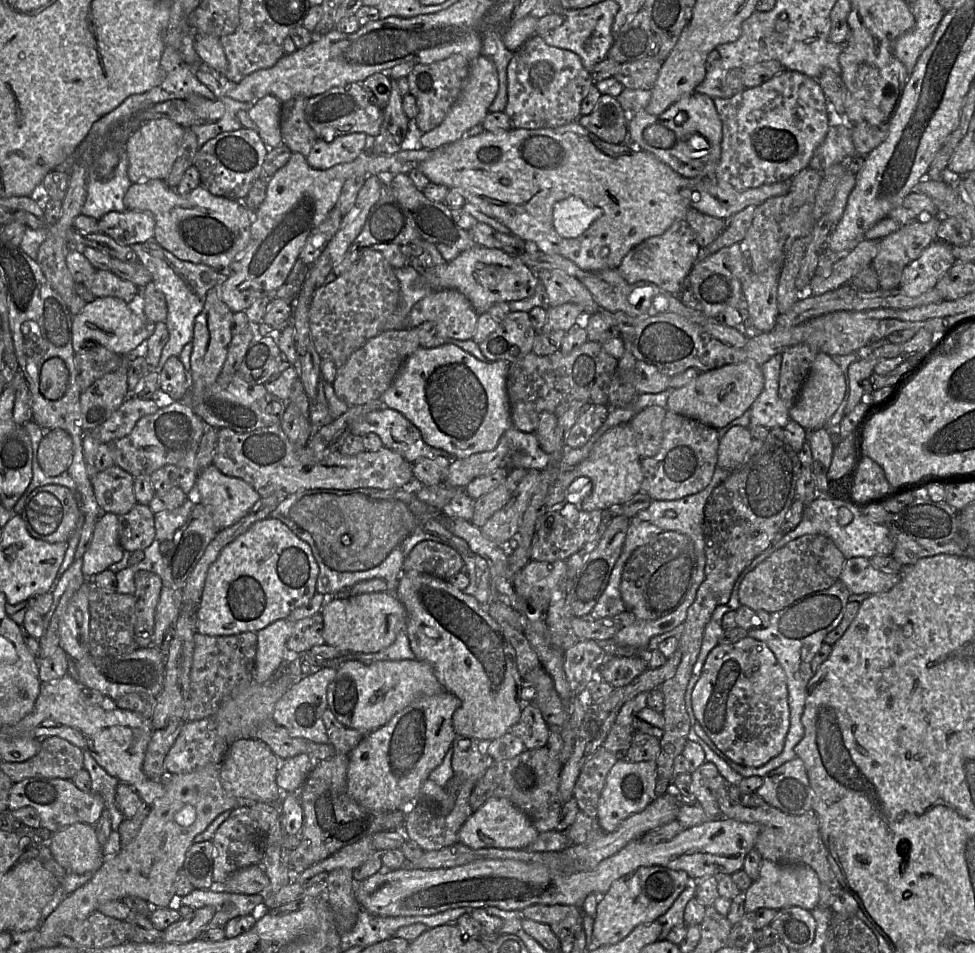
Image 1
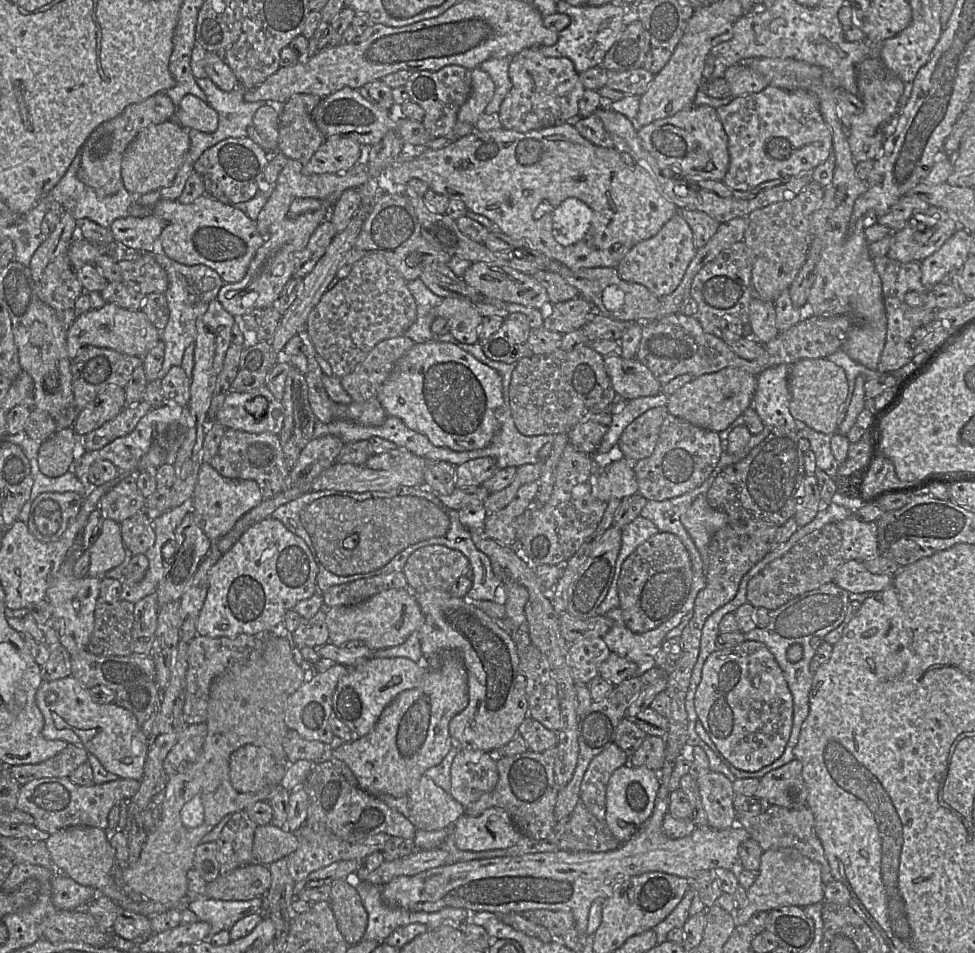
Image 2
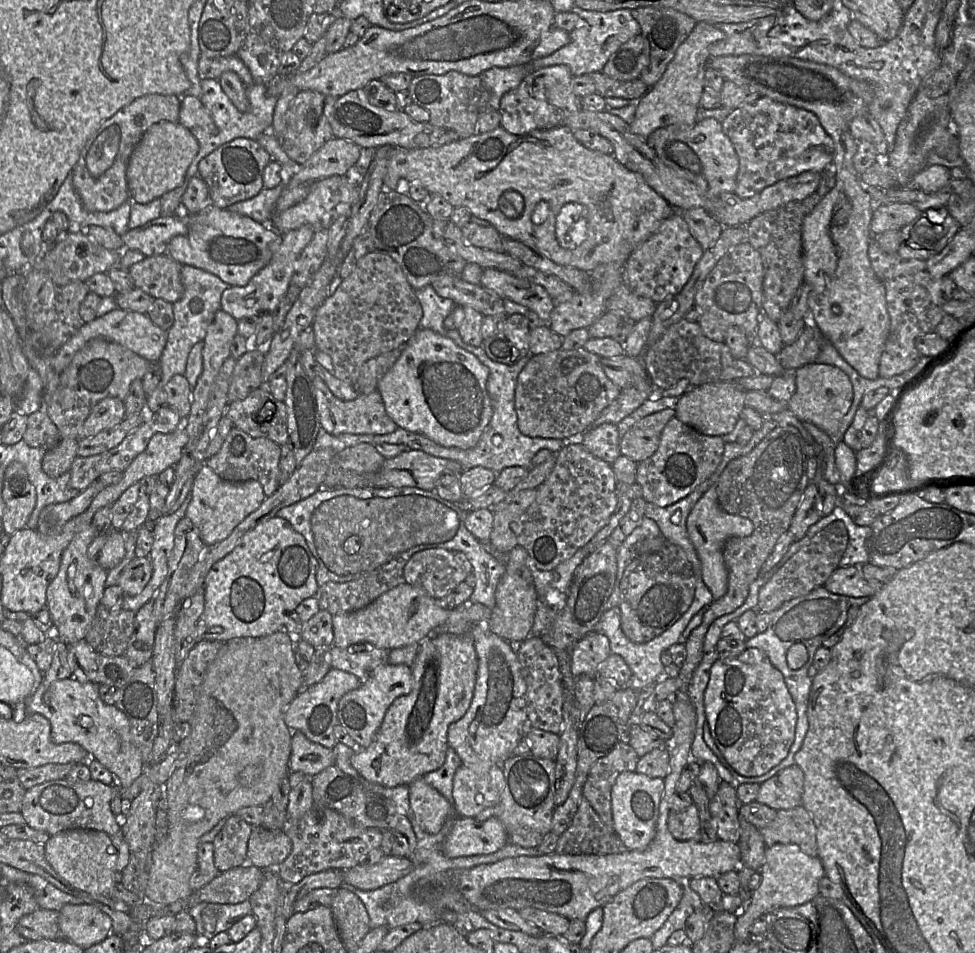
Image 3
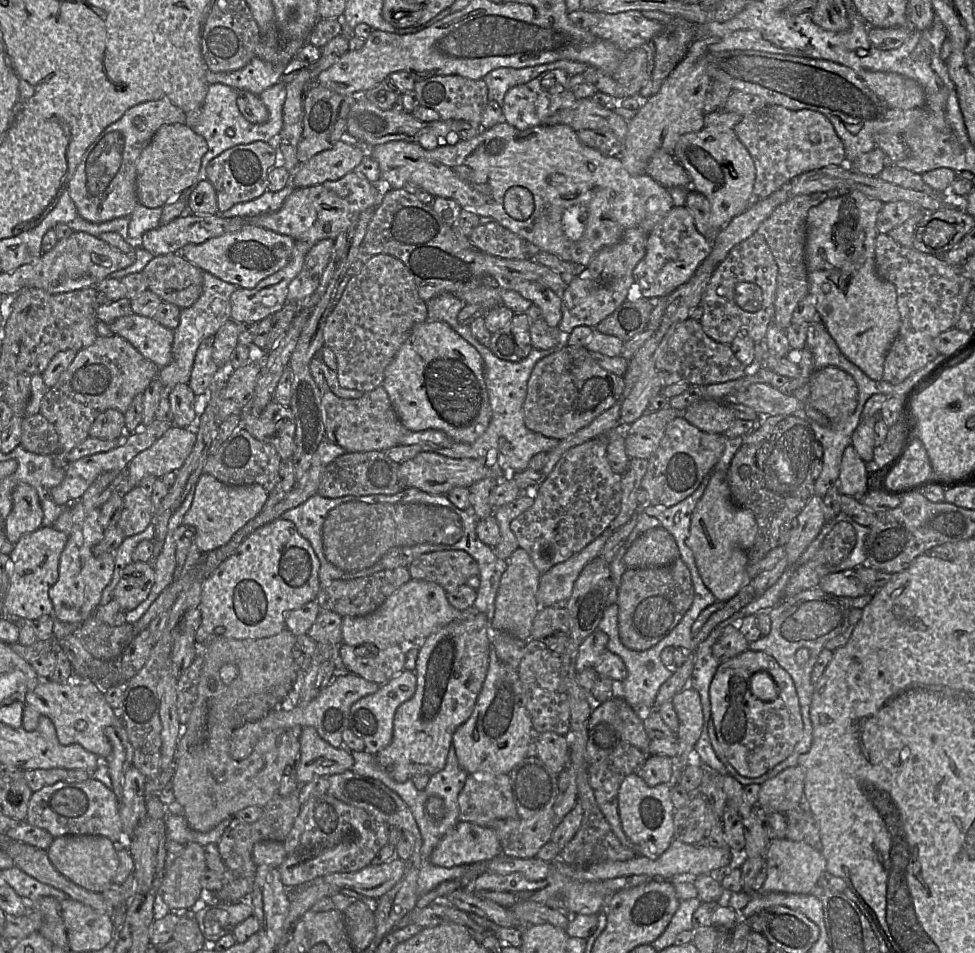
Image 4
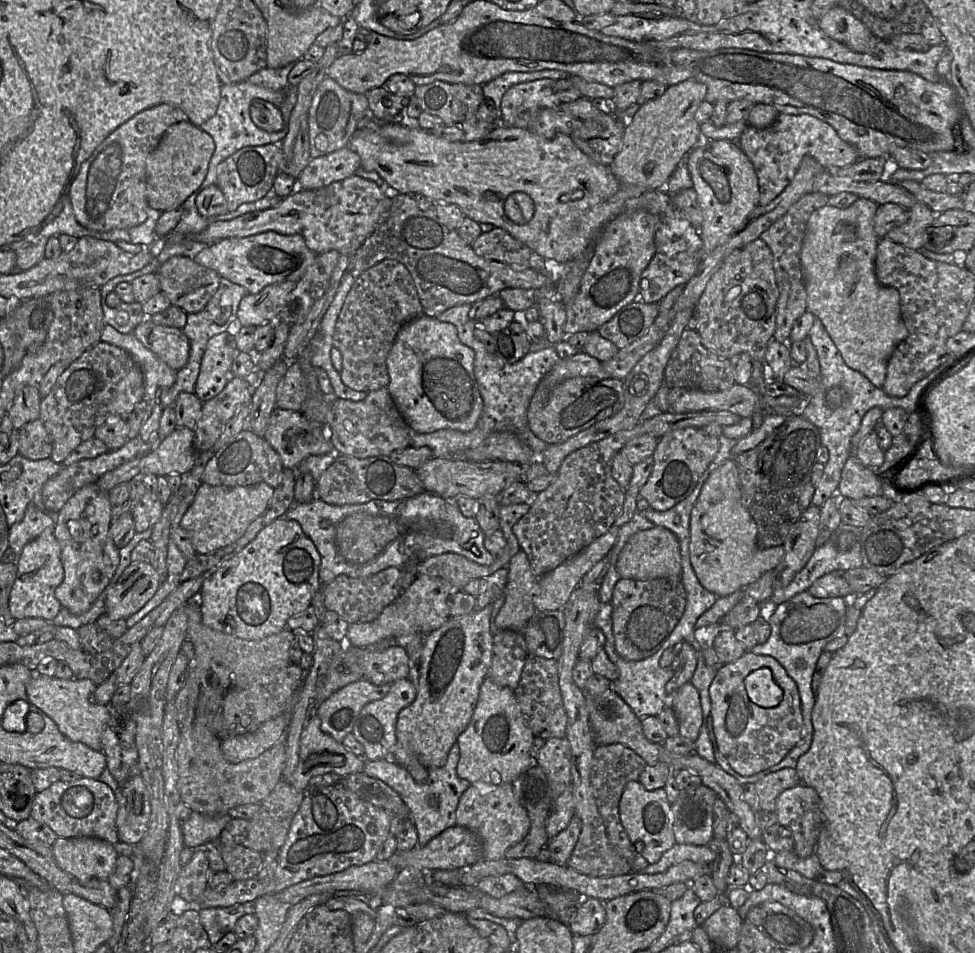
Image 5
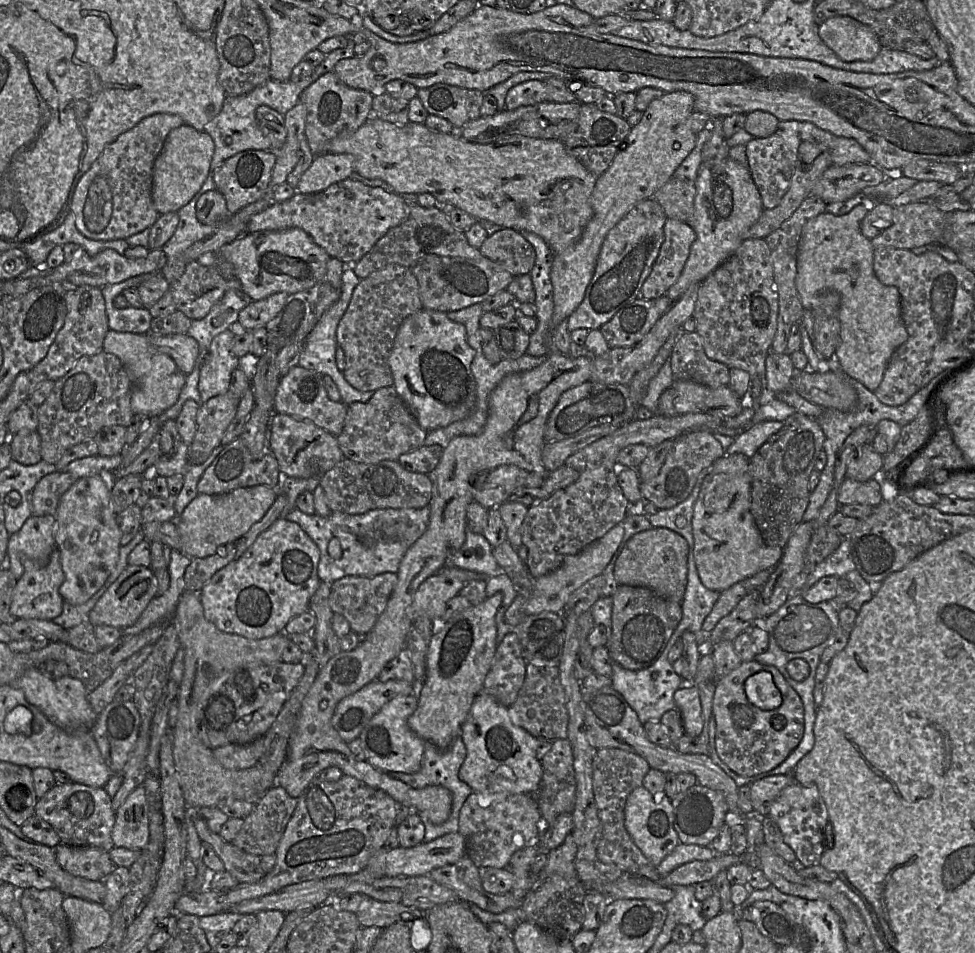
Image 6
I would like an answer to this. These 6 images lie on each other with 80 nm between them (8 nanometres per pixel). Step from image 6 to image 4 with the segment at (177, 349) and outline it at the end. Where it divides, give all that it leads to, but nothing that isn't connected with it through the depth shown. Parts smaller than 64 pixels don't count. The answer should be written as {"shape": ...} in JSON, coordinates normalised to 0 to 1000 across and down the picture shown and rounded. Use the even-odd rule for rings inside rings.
{"shape":[[[136,328],[119,335],[111,342],[116,350],[130,357],[163,386],[175,380],[177,346],[161,339],[156,333]]]}

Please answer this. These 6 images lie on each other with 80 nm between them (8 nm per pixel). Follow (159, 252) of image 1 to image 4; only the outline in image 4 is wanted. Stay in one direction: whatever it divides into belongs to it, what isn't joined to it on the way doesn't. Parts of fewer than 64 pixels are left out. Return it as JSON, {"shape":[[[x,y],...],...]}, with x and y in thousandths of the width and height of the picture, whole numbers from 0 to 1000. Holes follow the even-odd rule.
{"shape":[[[208,284],[208,300],[207,307],[204,314],[194,323],[186,324],[185,326],[185,340],[177,346],[177,362],[176,362],[176,378],[169,384],[165,385],[162,392],[163,401],[165,401],[165,417],[172,417],[174,411],[182,403],[193,403],[196,396],[196,390],[200,378],[200,374],[205,360],[219,353],[225,344],[230,341],[237,334],[237,317],[236,312],[245,300],[231,296],[224,291]]]}

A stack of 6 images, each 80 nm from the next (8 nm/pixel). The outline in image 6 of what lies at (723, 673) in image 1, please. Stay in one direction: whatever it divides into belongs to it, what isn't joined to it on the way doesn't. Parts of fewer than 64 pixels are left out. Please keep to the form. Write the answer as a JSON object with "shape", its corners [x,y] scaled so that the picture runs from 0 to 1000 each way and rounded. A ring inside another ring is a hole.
{"shape":[[[774,692],[760,695],[758,700],[736,714],[730,739],[734,757],[734,788],[737,795],[755,812],[768,815],[799,804],[818,783],[825,770],[825,741],[821,730],[799,703]],[[779,704],[787,704],[802,728],[802,739],[795,745],[782,745],[766,732],[765,712]]]}

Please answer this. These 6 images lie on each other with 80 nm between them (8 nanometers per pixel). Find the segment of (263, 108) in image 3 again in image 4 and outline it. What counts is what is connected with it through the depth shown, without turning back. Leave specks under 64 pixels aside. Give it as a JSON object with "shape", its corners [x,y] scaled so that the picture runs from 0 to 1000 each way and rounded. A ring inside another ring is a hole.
{"shape":[[[286,86],[267,99],[259,98],[268,104],[276,119],[276,124],[272,129],[261,130],[249,123],[243,111],[244,93],[228,87],[215,88],[206,114],[206,121],[202,129],[197,133],[198,137],[207,143],[213,152],[213,157],[206,169],[207,176],[211,177],[217,167],[242,152],[255,151],[262,148],[279,149],[290,133],[290,110],[294,98],[293,89]]]}

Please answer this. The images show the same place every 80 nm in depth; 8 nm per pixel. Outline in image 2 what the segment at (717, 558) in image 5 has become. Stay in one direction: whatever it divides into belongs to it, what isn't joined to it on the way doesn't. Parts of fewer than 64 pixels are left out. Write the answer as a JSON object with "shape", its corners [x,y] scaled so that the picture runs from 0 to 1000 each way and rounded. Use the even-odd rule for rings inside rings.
{"shape":[[[724,518],[717,519],[697,542],[702,554],[710,565],[723,593],[725,608],[726,578],[730,562],[747,550],[747,541],[731,534]]]}

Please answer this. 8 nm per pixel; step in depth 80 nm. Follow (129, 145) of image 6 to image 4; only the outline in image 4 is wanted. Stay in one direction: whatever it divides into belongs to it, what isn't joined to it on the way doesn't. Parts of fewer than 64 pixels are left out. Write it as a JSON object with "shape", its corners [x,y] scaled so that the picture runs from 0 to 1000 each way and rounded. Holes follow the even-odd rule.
{"shape":[[[166,103],[132,113],[122,126],[112,131],[90,154],[70,192],[69,199],[81,226],[93,234],[134,227],[142,214],[139,172],[143,164],[165,132],[190,130],[190,127],[190,118]]]}

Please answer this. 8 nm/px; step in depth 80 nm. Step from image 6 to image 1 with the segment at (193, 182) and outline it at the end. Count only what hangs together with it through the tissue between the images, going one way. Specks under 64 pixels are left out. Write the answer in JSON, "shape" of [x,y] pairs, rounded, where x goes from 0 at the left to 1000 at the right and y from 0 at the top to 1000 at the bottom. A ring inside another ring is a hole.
{"shape":[[[159,125],[147,129],[129,150],[131,186],[134,192],[169,190],[182,167],[189,142],[189,134],[173,125]]]}

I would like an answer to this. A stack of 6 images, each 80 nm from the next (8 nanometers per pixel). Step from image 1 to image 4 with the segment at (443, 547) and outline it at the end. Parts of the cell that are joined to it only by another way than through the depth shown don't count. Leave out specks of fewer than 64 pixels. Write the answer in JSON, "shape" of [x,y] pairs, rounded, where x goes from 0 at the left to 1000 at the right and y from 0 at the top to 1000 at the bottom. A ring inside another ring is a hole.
{"shape":[[[473,577],[447,578],[433,581],[425,587],[417,597],[421,609],[445,611],[451,614],[458,623],[478,613],[481,607],[491,603],[489,590],[481,581]]]}

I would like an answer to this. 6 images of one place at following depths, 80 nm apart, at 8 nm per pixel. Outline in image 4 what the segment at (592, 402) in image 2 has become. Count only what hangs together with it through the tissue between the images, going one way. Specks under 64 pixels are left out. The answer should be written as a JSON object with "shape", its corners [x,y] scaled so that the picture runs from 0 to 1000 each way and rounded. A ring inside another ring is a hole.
{"shape":[[[570,364],[570,368],[554,377],[548,384],[541,403],[536,425],[538,447],[562,460],[577,462],[601,448],[611,438],[627,428],[640,408],[639,396],[617,387],[600,364]]]}

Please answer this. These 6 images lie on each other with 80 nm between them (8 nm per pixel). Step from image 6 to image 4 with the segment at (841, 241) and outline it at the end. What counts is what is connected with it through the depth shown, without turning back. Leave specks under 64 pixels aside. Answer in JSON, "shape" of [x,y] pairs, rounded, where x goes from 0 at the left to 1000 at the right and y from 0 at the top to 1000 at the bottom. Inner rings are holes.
{"shape":[[[871,199],[865,206],[848,208],[830,219],[827,229],[826,278],[829,304],[851,353],[863,370],[880,384],[892,398],[906,399],[909,371],[924,343],[918,300],[904,293],[897,283],[897,234],[906,213],[882,200]]]}

